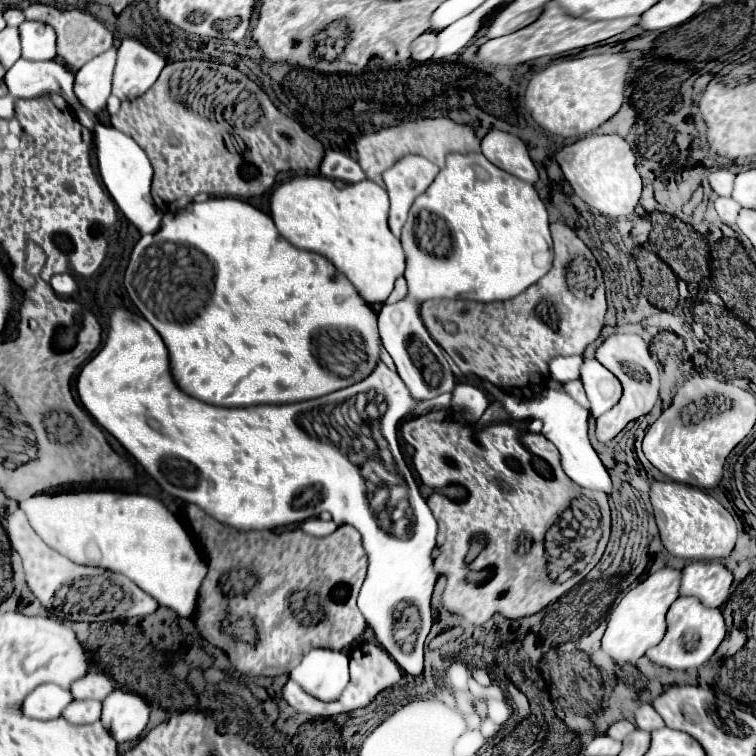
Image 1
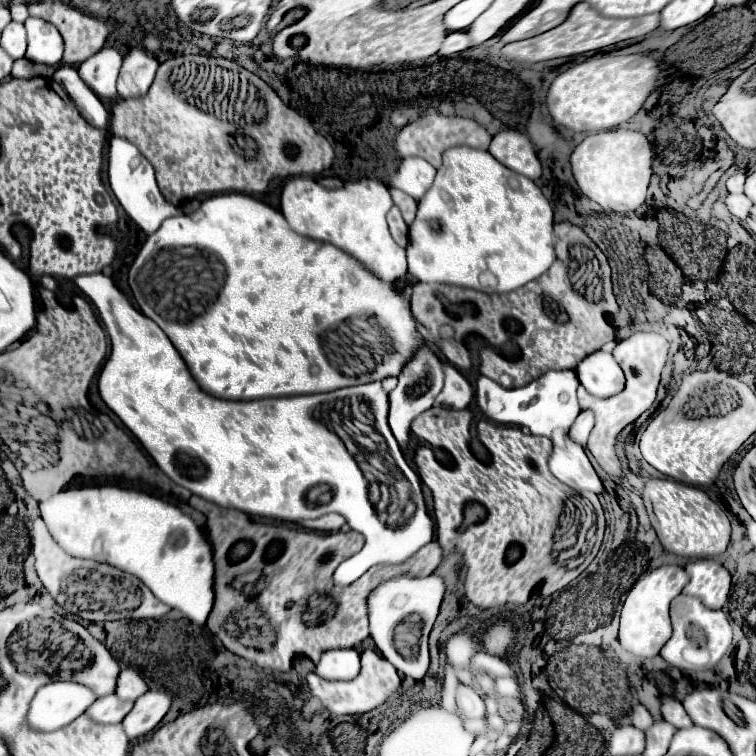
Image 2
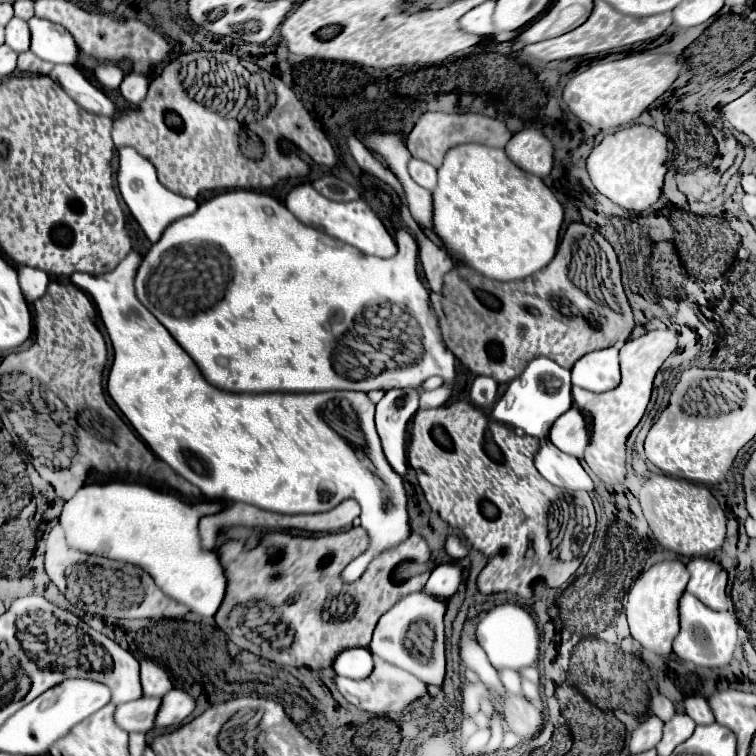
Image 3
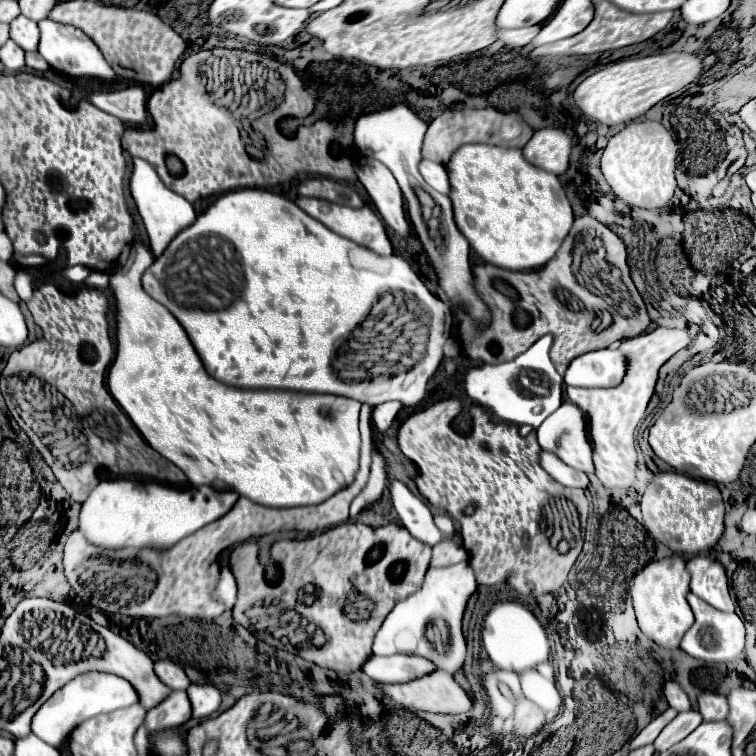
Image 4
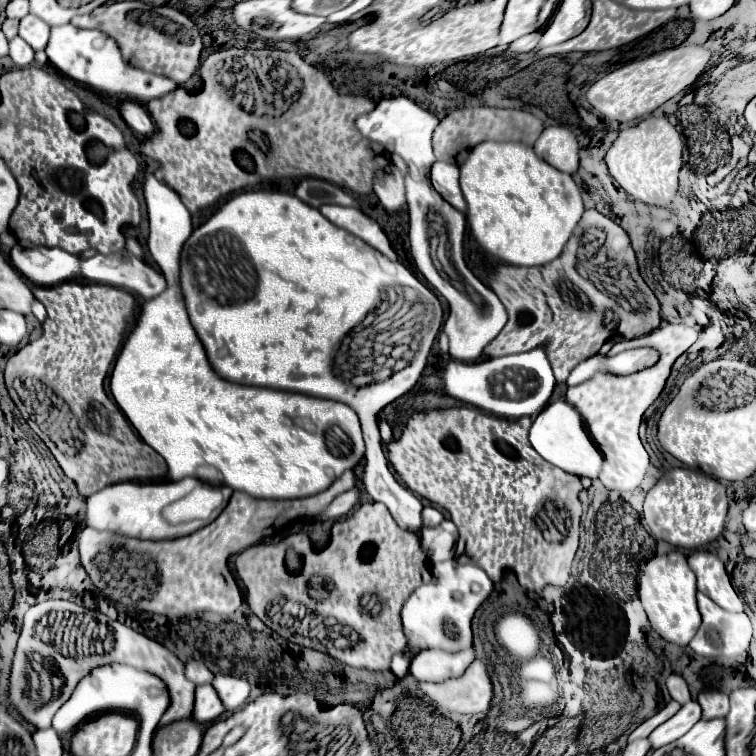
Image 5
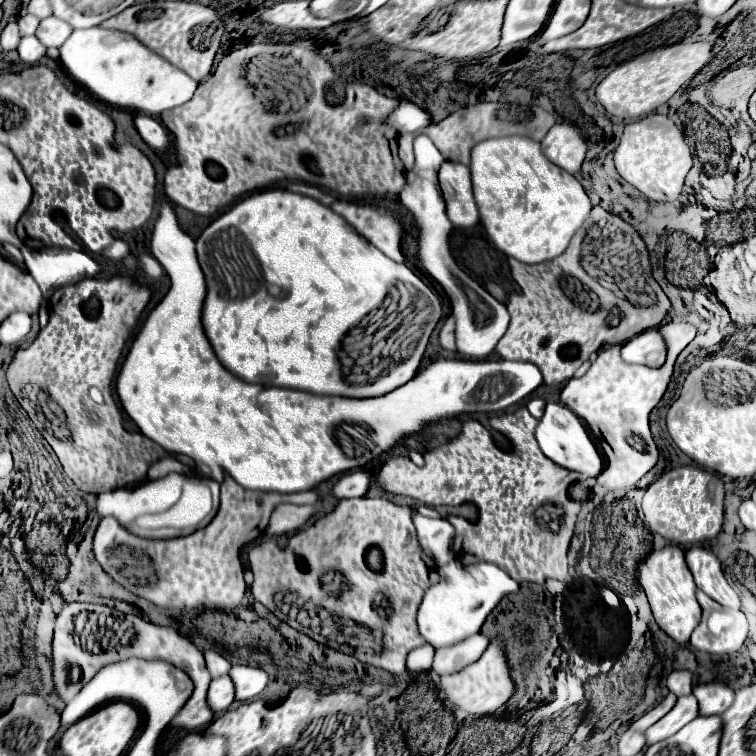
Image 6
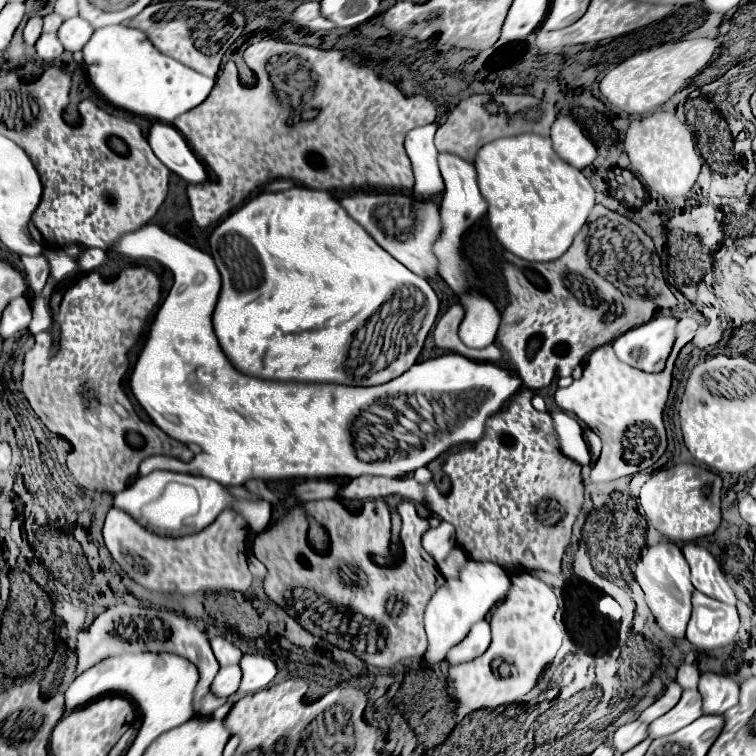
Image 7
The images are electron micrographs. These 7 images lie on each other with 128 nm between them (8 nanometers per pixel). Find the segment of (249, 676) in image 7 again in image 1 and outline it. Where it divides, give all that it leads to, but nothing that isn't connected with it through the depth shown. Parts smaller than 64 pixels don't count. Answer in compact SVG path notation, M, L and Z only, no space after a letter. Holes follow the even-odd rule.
M114 692L102 702L102 722L118 742L138 738L150 722L150 702L134 692Z

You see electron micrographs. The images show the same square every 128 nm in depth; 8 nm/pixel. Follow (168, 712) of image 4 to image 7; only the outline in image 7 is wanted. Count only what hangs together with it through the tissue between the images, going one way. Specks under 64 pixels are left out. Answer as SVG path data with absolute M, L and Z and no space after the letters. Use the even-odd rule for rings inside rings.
M238 664L224 666L224 668L220 668L220 672L216 674L216 678L212 682L212 692L216 696L228 698L230 694L234 694L238 690L240 678L242 678L242 672L240 672L240 666Z

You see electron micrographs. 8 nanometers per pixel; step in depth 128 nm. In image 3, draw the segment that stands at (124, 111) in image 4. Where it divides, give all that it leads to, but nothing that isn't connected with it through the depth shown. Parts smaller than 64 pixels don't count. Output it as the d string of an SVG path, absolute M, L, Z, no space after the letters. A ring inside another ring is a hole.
M58 64L52 68L50 78L54 82L58 82L70 94L70 98L74 98L84 110L94 112L94 114L102 114L102 116L116 114L114 100L110 96L106 96L102 90L94 88L76 66ZM130 72L124 76L120 84L120 92L130 106L138 106L146 98L148 84L150 84L150 76L140 76L140 74L136 76L136 72Z

